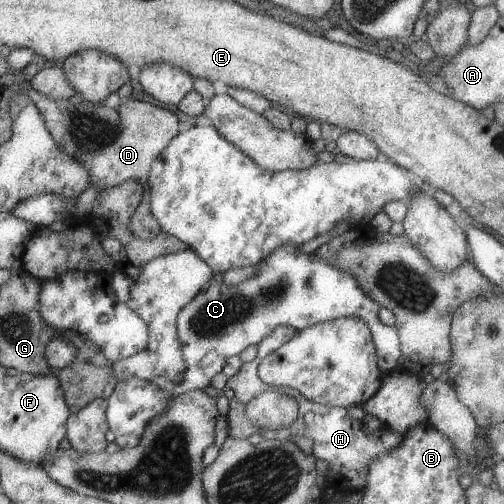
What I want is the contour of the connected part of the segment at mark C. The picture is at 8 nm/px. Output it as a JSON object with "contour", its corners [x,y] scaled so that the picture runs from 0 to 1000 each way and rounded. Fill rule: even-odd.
{"contour":[[[577,480],[546,492],[512,522],[518,536],[510,536],[506,548],[464,567],[427,560],[363,605],[347,635],[363,710],[363,746],[355,746],[355,754],[312,746],[296,752],[304,766],[343,788],[401,774],[417,764],[421,746],[442,730],[450,710],[466,708],[498,683],[510,683],[546,647],[558,643],[599,657],[621,643],[690,627],[714,631],[732,649],[756,742],[766,744],[804,724],[788,651],[752,637],[748,617],[754,607],[712,571],[712,560],[692,540],[677,540],[673,532],[625,512],[619,502],[593,500],[593,486]]]}

